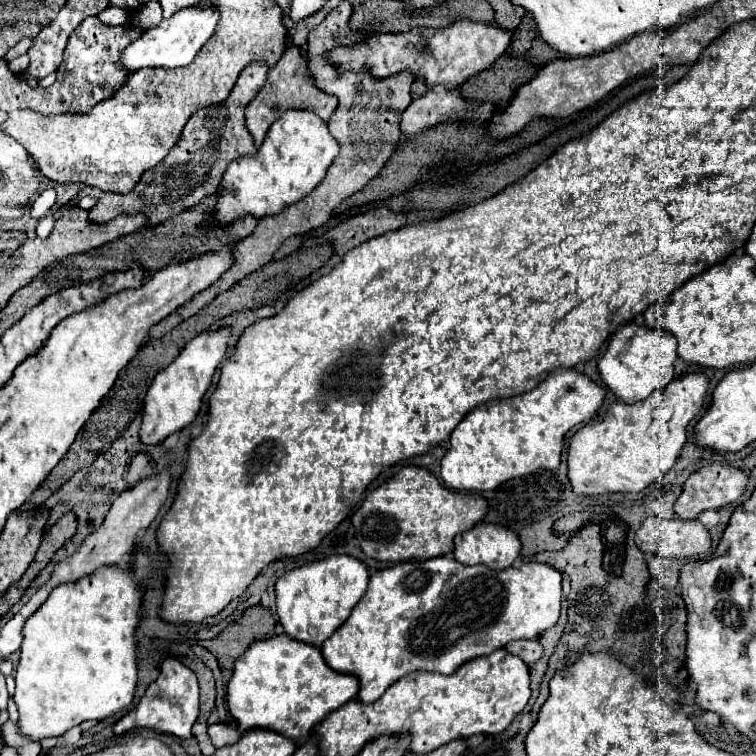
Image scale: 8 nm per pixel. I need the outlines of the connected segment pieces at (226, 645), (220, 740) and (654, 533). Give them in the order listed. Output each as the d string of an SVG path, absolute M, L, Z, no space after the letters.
M254 605L254 607L246 609L244 615L236 623L228 625L218 637L214 637L210 641L202 641L202 645L218 659L222 675L224 675L224 683L230 681L236 659L254 641L272 637L274 627L276 627L276 619L272 617L270 609L266 609L262 605Z
M212 723L208 727L208 735L216 747L224 747L228 743L236 743L240 737L240 731L228 723Z
M648 517L636 533L636 545L644 553L684 559L704 555L710 549L710 533L698 519Z

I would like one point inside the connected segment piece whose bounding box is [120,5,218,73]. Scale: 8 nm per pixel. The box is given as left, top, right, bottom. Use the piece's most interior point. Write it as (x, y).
(175, 42)

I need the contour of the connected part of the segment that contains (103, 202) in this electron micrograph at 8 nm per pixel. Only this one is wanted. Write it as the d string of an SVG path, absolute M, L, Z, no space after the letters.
M252 61L236 79L234 89L230 91L228 99L218 105L202 107L198 109L188 123L184 125L184 131L178 139L178 143L170 149L170 153L150 171L146 171L140 181L134 185L134 189L126 195L122 193L102 193L96 201L96 207L90 209L92 221L110 221L112 217L120 213L146 213L148 225L158 225L176 213L198 205L204 197L210 197L216 193L222 181L222 173L226 171L226 165L234 161L240 155L254 153L254 139L250 131L246 129L244 119L244 101L238 97L254 97L258 89L264 85L268 73L268 65L264 61Z

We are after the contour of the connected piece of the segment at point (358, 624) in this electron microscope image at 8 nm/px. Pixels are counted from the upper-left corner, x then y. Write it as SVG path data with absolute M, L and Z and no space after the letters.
M434 557L426 561L406 561L380 569L370 577L368 591L352 609L338 631L322 643L322 655L334 671L352 673L360 679L358 699L372 703L410 671L424 669L450 675L462 663L488 655L514 639L534 639L554 627L560 617L560 573L544 563L520 563L502 571L484 565L462 565L452 557Z

